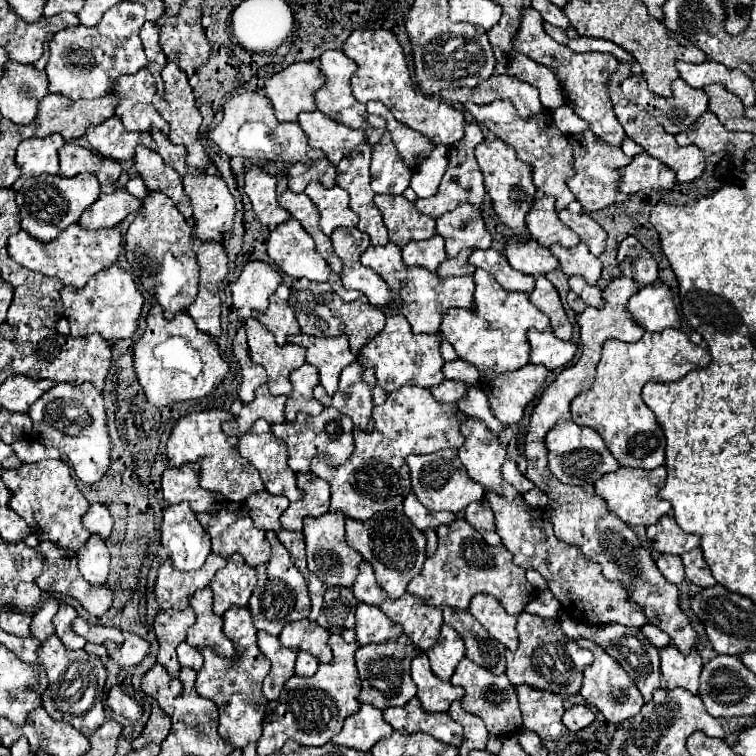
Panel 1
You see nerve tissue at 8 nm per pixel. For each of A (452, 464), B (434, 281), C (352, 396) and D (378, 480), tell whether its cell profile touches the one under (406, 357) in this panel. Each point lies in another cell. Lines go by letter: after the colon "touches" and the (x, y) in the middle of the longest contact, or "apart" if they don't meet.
A: apart
B: touches (411, 326)
C: touches (360, 364)
D: touches (409, 385)

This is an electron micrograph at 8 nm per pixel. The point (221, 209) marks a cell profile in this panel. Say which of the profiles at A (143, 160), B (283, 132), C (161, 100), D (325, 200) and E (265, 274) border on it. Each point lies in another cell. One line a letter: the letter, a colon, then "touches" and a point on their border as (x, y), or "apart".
A: touches (179, 177)
B: apart
C: touches (173, 143)
D: apart
E: apart

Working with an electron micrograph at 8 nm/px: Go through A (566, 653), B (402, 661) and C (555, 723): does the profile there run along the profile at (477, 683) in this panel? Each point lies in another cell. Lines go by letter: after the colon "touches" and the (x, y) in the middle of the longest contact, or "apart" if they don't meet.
A: touches (509, 680)
B: apart
C: touches (519, 707)

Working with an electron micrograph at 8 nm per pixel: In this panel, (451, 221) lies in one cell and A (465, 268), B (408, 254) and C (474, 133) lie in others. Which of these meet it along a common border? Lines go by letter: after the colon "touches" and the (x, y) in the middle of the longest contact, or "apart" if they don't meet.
A: touches (459, 252)
B: touches (444, 243)
C: touches (456, 208)

